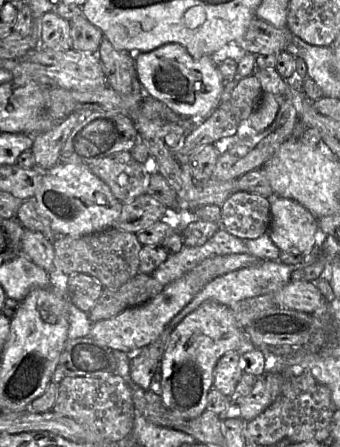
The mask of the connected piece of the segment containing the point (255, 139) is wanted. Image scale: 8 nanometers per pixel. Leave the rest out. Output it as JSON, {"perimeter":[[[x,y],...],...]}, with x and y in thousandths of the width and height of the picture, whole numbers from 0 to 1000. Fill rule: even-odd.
{"perimeter":[[[847,217],[826,219],[826,233],[803,275],[774,293],[712,309],[682,304],[629,320],[647,349],[624,387],[624,398],[647,405],[691,403],[703,394],[768,376],[821,333],[821,329],[856,304],[876,273],[876,253]]]}

